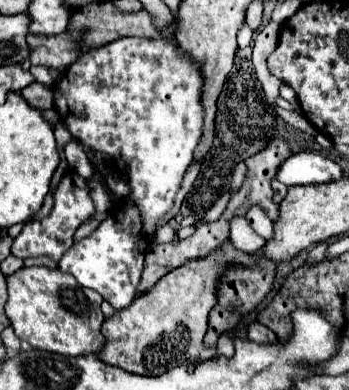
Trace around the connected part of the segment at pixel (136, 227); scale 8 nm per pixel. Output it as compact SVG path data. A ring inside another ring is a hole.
M122 37L78 57L78 61L66 69L54 87L54 105L68 131L80 143L110 157L114 167L126 177L126 185L130 189L130 195L124 199L126 211L120 211L120 217L106 217L90 237L74 243L58 263L58 267L74 275L82 287L90 287L106 297L104 301L112 303L114 309L124 309L134 301L156 223L172 211L174 197L182 187L186 169L194 161L194 149L198 147L204 125L202 85L202 65L188 57L188 53L182 53L176 43L166 39Z

